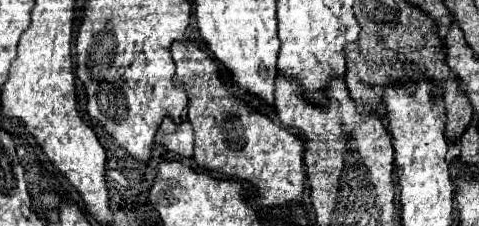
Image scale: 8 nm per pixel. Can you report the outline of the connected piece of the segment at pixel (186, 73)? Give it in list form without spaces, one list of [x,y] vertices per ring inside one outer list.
[[[187,41],[185,45],[171,47],[173,61],[177,65],[175,83],[185,87],[189,105],[187,105],[187,117],[195,131],[195,161],[201,169],[223,173],[227,177],[235,177],[241,181],[247,181],[255,187],[255,199],[261,209],[273,209],[273,207],[287,207],[291,203],[303,201],[303,189],[305,189],[305,169],[303,169],[303,141],[295,137],[291,131],[283,129],[281,125],[273,123],[265,113],[255,113],[255,109],[247,107],[241,97],[231,95],[225,79],[221,79],[217,63],[203,51],[199,45]]]

